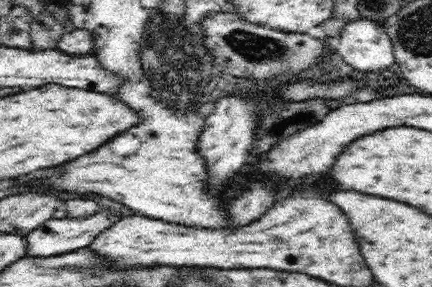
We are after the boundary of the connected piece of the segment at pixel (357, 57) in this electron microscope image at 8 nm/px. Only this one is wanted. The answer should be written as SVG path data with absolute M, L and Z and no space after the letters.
M365 19L349 22L338 38L337 53L356 71L381 69L395 62L392 39L383 25Z

